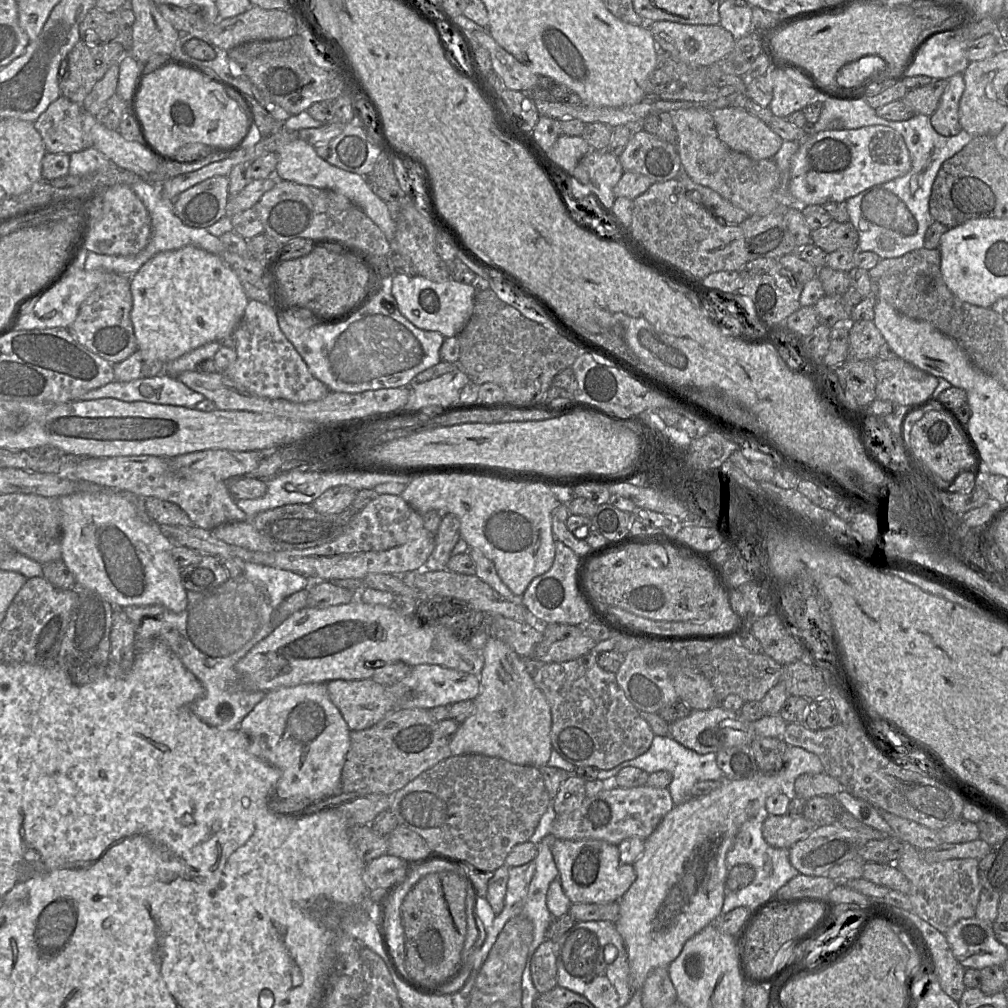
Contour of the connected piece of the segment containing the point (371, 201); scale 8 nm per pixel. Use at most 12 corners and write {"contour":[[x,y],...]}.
{"contour":[[295,139],[277,151],[278,179],[328,189],[358,205],[389,241],[396,223],[364,176]]}

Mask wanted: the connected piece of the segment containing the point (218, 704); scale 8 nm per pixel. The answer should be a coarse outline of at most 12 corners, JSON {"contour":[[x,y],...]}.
{"contour":[[244,562],[244,580],[188,591],[175,613],[121,608],[204,687],[206,724],[239,729],[265,695],[236,663],[318,580]]}

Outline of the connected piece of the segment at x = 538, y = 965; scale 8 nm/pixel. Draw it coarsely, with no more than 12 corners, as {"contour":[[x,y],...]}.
{"contour":[[545,939],[531,959],[539,994],[558,985],[558,942]]}

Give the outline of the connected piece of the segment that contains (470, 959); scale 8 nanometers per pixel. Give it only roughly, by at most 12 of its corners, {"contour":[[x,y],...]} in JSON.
{"contour":[[466,896],[467,934],[462,967],[444,988],[453,995],[469,979],[487,931],[476,913],[476,897]]}

